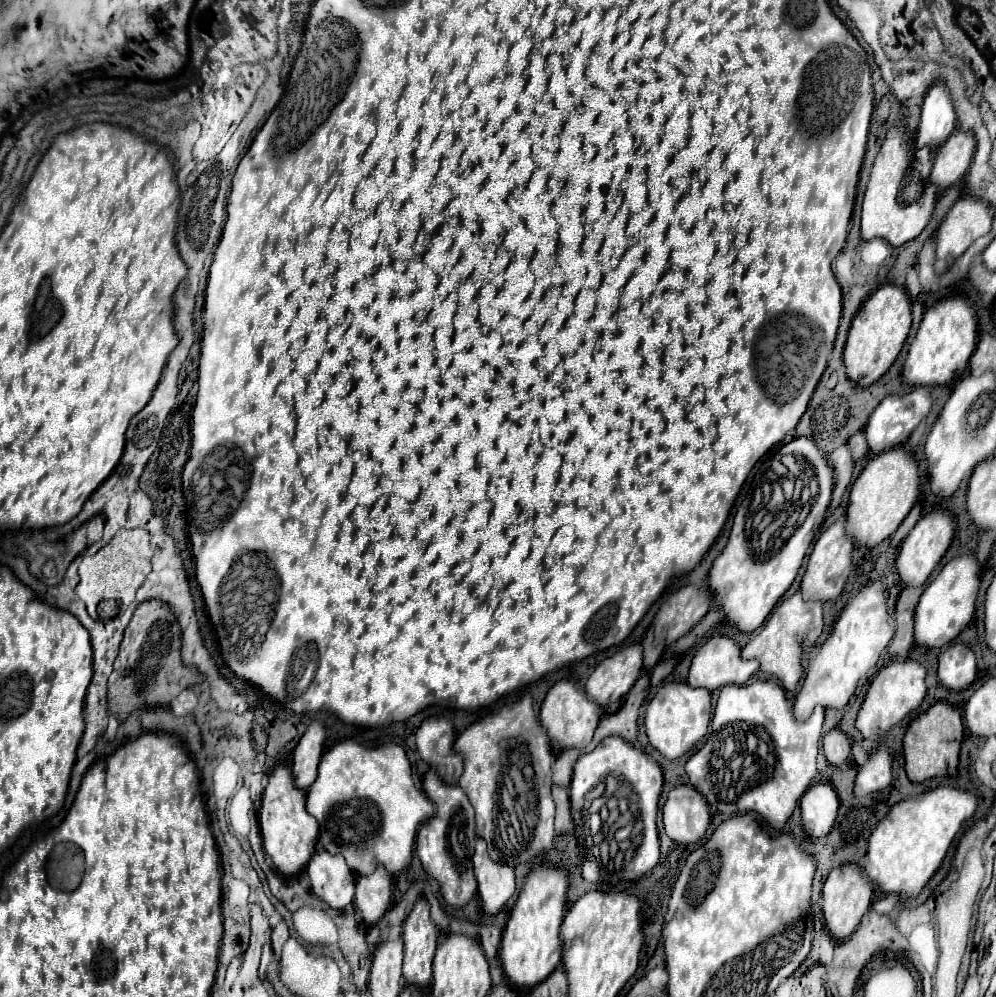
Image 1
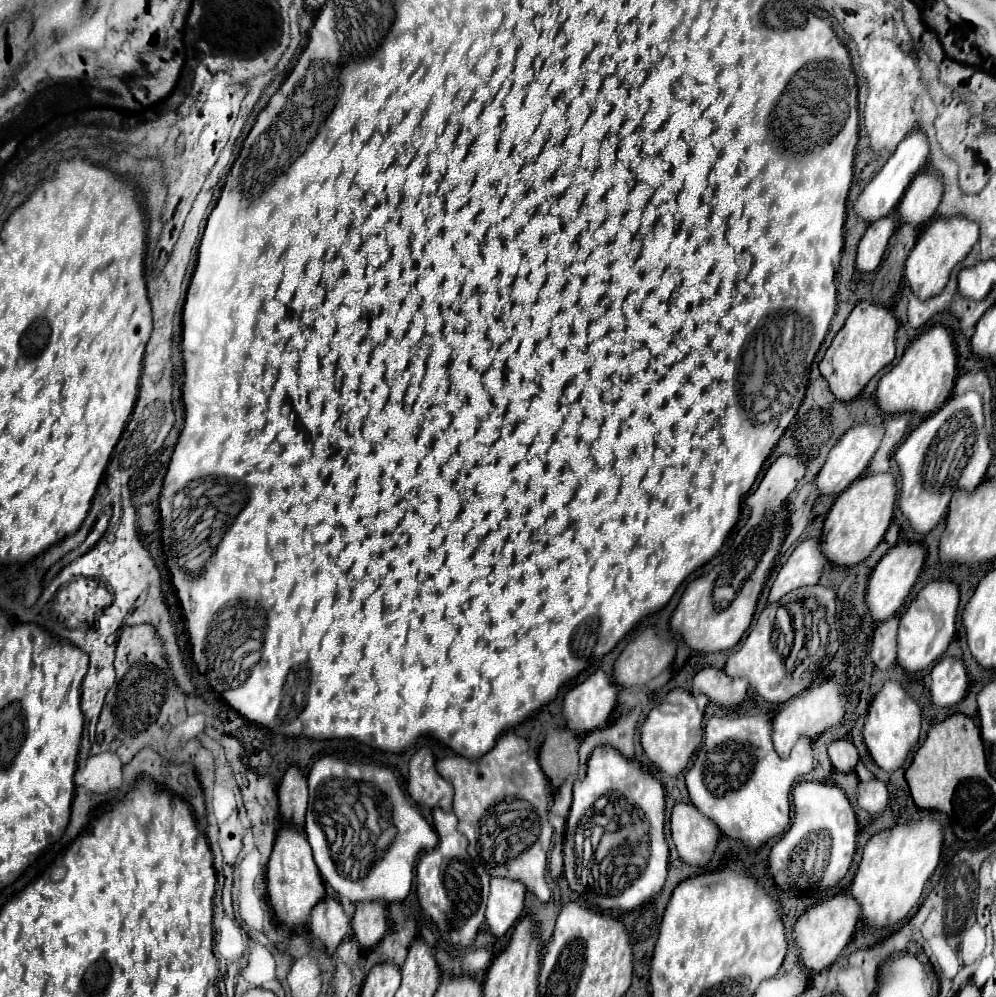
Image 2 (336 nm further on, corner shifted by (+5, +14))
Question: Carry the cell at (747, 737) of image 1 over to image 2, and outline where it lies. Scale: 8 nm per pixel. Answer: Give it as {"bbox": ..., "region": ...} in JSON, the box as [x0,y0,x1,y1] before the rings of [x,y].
{"bbox":[686,710,814,850],"region":[[[722,710],[720,716],[710,716],[704,726],[704,742],[696,752],[696,760],[690,770],[686,770],[686,786],[692,804],[712,818],[720,832],[730,838],[742,840],[748,848],[756,850],[774,836],[780,836],[790,826],[790,790],[798,784],[810,770],[814,770],[814,750],[812,740],[800,738],[792,748],[788,758],[780,758],[772,746],[772,720],[768,714],[754,710]]]}

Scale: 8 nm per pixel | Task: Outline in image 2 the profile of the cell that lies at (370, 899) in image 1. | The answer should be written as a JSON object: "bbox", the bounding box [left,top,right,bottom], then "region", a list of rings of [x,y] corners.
{"bbox":[352,900,388,948],"region":[[[378,900],[358,902],[352,918],[352,930],[362,948],[374,948],[388,930],[386,904]]]}

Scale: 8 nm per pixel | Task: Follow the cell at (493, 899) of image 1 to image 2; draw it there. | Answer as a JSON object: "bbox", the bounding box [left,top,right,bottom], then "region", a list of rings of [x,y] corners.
{"bbox":[486,878,524,936],"region":[[[490,878],[486,922],[494,936],[504,936],[524,914],[524,884],[510,878]]]}

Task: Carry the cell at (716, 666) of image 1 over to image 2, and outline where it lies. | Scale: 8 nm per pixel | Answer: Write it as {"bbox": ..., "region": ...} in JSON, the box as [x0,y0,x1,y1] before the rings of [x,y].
{"bbox":[692,666,748,708],"region":[[[706,666],[698,670],[694,676],[694,688],[692,694],[706,694],[712,702],[734,708],[746,698],[748,692],[748,680],[744,678],[730,678],[724,670],[716,670],[712,666]]]}

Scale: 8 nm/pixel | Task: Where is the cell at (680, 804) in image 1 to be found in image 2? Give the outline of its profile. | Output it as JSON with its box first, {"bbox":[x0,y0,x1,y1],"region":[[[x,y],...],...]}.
{"bbox":[670,802,720,866],"region":[[[684,802],[674,804],[670,824],[672,840],[678,848],[680,858],[686,864],[706,866],[720,838],[720,830],[716,828],[716,824],[706,818],[694,804]]]}

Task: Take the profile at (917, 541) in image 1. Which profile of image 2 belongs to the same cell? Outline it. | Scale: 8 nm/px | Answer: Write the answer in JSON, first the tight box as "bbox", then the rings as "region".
{"bbox":[866,542,926,622],"region":[[[900,542],[882,556],[882,560],[876,564],[874,572],[870,574],[868,596],[866,596],[866,604],[876,622],[882,622],[884,618],[888,618],[900,610],[900,606],[908,598],[914,582],[920,576],[924,558],[926,558],[926,550],[922,544],[916,544],[916,542]]]}

